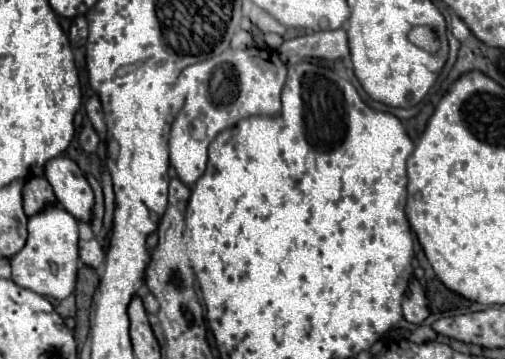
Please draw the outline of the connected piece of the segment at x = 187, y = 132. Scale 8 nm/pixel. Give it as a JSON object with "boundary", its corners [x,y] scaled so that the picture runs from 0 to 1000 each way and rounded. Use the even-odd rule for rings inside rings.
{"boundary":[[[483,134],[483,139],[448,139],[436,156],[412,162],[404,173],[380,178],[360,195],[356,206],[356,234],[368,240],[372,267],[368,290],[349,323],[341,345],[341,373],[337,373],[337,457],[349,468],[352,496],[368,513],[380,518],[408,474],[412,451],[412,407],[416,396],[448,357],[459,357],[471,334],[495,329],[495,323],[550,323],[558,312],[558,245],[570,212],[566,178],[554,167],[550,145],[535,134]]]}

